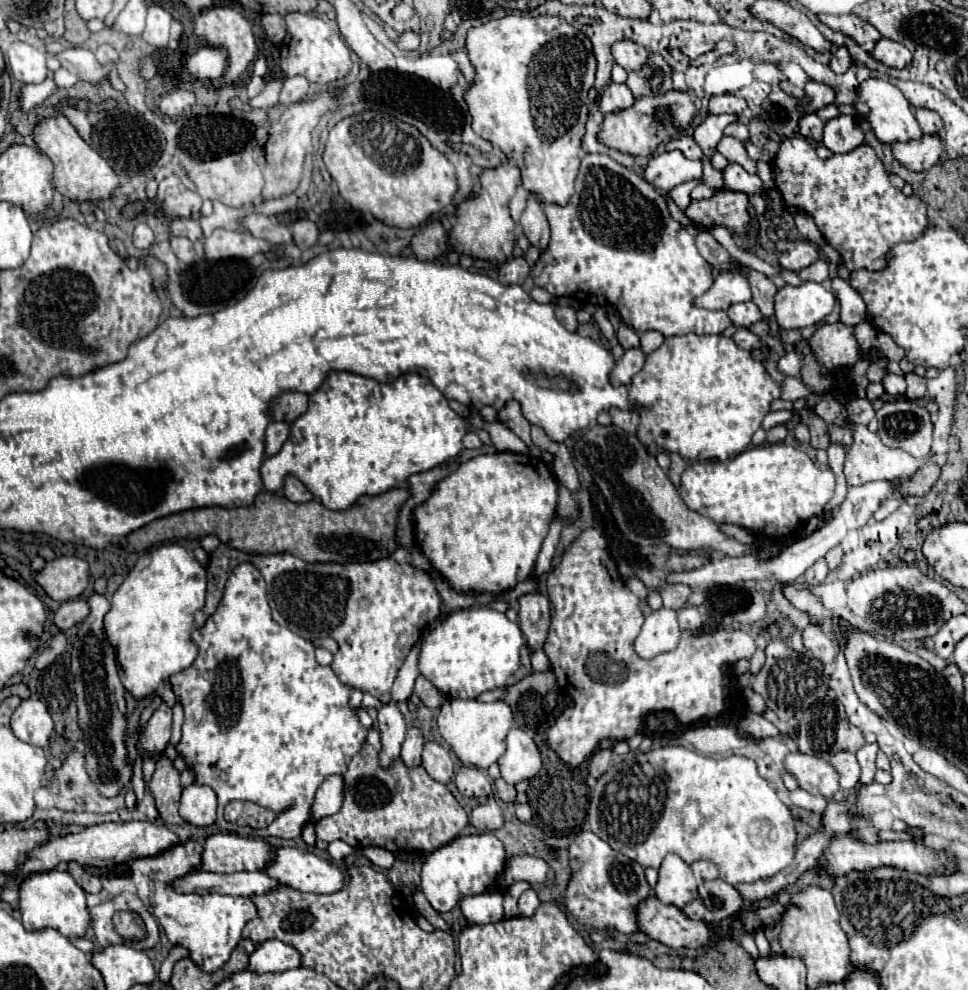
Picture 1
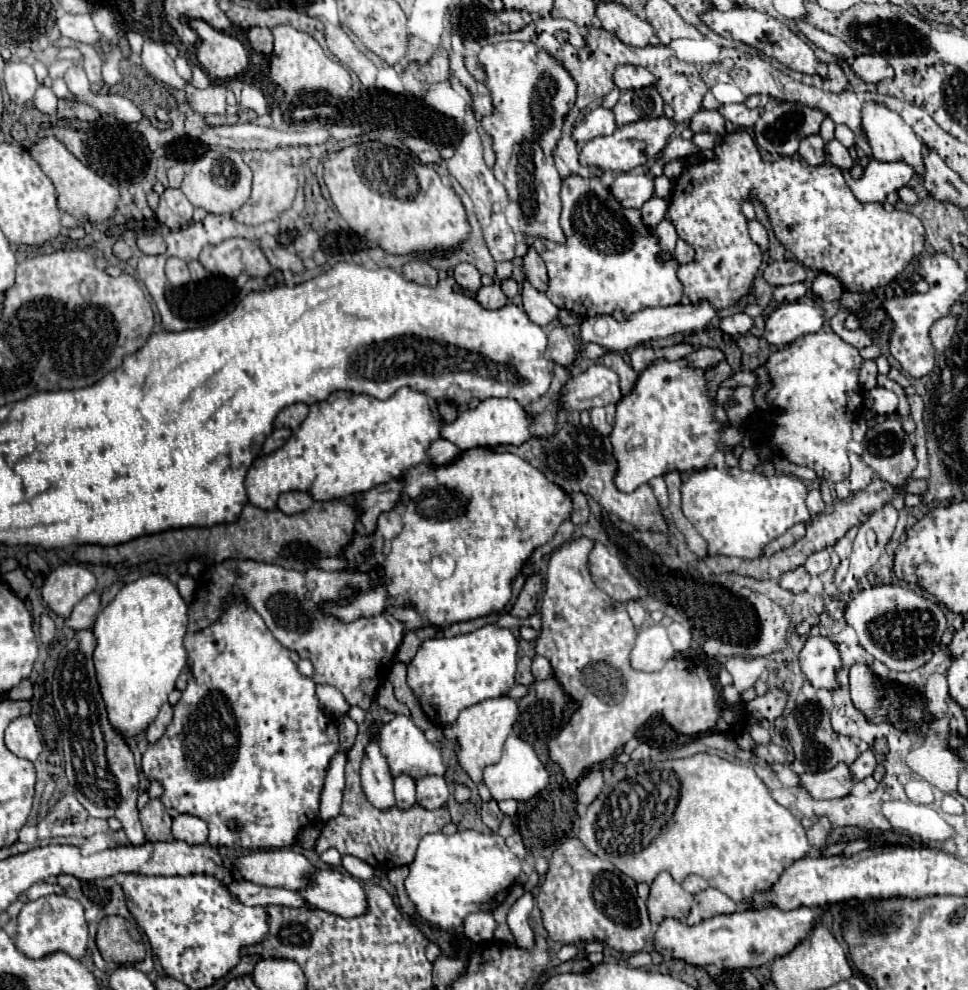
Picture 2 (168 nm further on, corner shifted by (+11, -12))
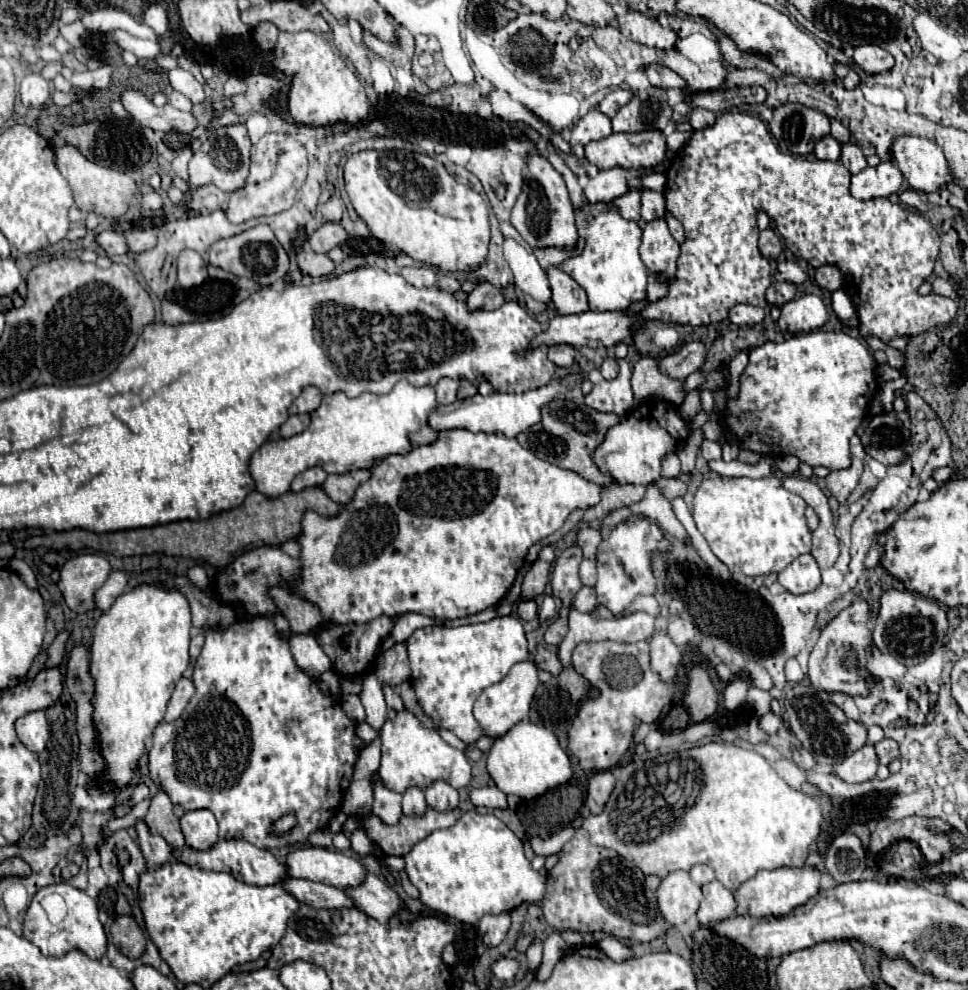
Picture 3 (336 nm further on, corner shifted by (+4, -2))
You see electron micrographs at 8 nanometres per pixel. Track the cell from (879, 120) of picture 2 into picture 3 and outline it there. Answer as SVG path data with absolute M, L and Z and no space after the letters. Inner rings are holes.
M899 137L893 141L893 159L915 191L933 193L951 183L951 169L943 149L921 137Z

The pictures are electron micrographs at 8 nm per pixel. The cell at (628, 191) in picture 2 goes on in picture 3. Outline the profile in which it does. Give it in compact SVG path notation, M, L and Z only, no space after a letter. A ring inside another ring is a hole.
M621 167L609 169L609 171L599 171L597 177L589 179L587 187L583 189L585 201L587 203L599 203L599 201L613 201L621 195L625 195L627 189L627 171Z

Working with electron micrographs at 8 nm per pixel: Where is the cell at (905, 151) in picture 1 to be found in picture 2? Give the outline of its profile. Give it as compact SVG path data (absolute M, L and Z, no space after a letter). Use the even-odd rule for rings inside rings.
M876 159L868 163L860 179L853 179L850 170L841 170L841 173L848 187L854 191L856 199L862 203L886 199L888 193L908 185L908 181L916 175L914 167L908 163L900 163L900 161L884 163Z

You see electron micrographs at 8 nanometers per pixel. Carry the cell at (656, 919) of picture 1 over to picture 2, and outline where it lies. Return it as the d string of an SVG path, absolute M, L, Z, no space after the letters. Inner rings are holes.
M766 905L754 911L740 909L730 915L716 915L694 927L678 919L664 919L654 933L654 949L660 955L668 955L672 959L684 959L690 965L752 969L772 961L776 955L788 953L794 945L806 939L806 935L810 933L810 927L818 921L818 915L820 915L820 909L798 907L792 911L784 911L776 905Z

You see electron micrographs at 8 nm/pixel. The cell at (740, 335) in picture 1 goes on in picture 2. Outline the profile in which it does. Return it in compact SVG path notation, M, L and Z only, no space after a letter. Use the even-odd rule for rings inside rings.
M700 349L694 355L688 355L688 359L694 359L698 367L712 367L714 363L720 363L724 359L724 353L720 349Z

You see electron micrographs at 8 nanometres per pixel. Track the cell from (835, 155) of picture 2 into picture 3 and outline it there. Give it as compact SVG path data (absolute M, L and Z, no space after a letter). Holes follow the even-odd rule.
M845 143L843 149L841 149L841 163L855 175L859 171L863 171L867 167L867 161L865 161L865 155L863 151L857 147L857 145L851 145L851 143Z

